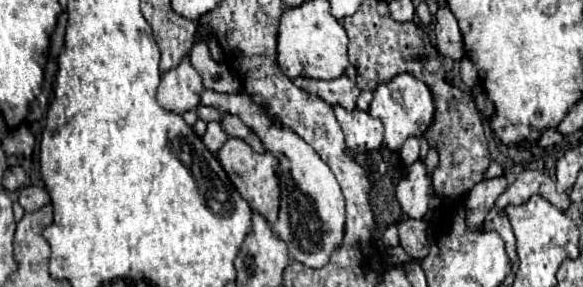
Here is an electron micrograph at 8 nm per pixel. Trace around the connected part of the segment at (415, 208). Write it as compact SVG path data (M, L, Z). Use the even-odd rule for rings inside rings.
M418 159L410 167L406 167L396 187L396 199L408 217L424 219L430 209L432 197L436 197L432 177L428 175L424 161Z

